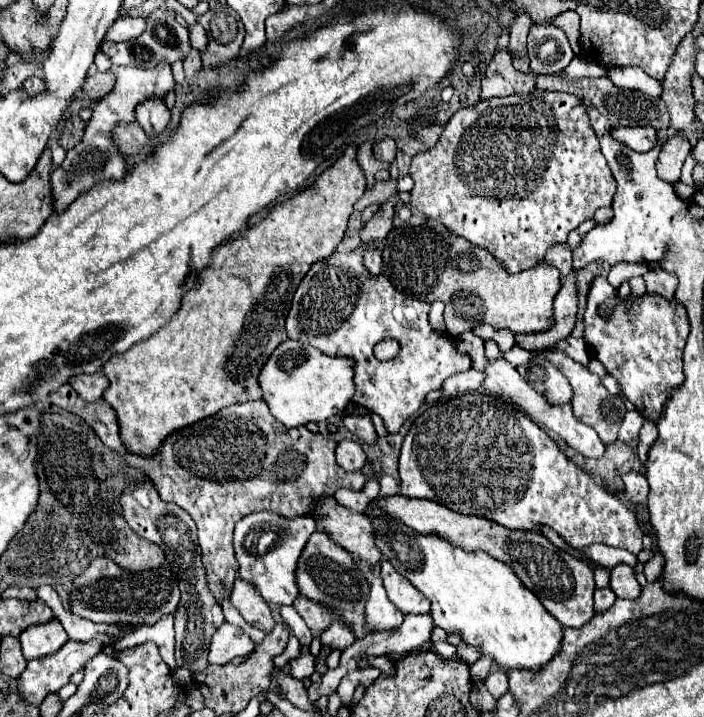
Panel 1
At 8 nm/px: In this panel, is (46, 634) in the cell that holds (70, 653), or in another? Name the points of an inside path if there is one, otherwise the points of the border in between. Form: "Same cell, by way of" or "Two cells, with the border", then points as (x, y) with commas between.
Two cells, with the border (27, 660), (39, 659), (40, 657), (46, 657), (46, 655), (51, 655), (52, 653), (58, 651), (58, 649), (61, 649), (69, 640)

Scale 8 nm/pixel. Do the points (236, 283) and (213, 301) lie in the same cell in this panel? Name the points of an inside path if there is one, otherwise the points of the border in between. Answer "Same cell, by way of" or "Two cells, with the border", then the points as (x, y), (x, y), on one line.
Same cell, by way of (224, 293)

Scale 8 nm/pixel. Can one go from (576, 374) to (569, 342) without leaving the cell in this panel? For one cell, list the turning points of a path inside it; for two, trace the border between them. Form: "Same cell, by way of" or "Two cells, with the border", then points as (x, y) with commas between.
Two cells, with the border (554, 349), (563, 351), (568, 357), (570, 357), (570, 359), (573, 359), (575, 362), (587, 366)

